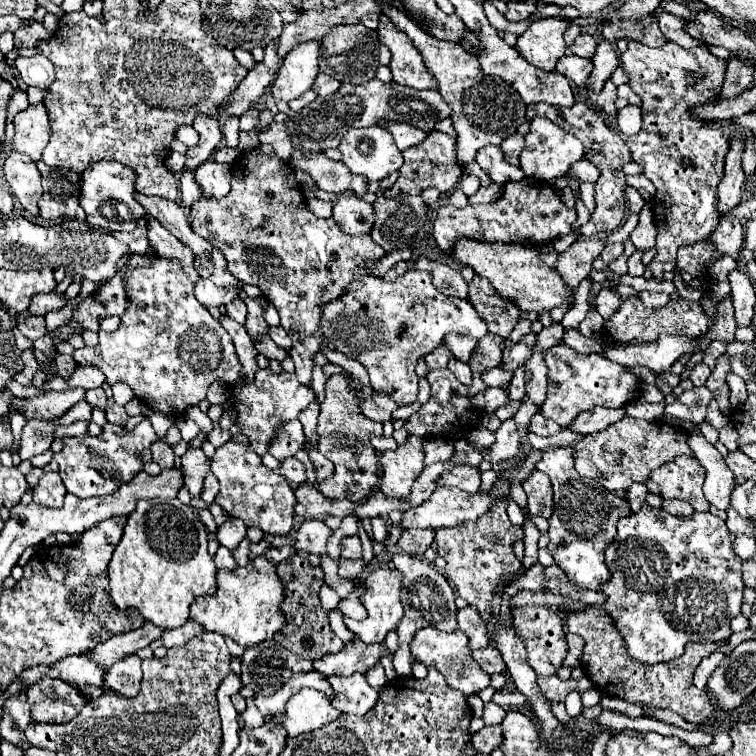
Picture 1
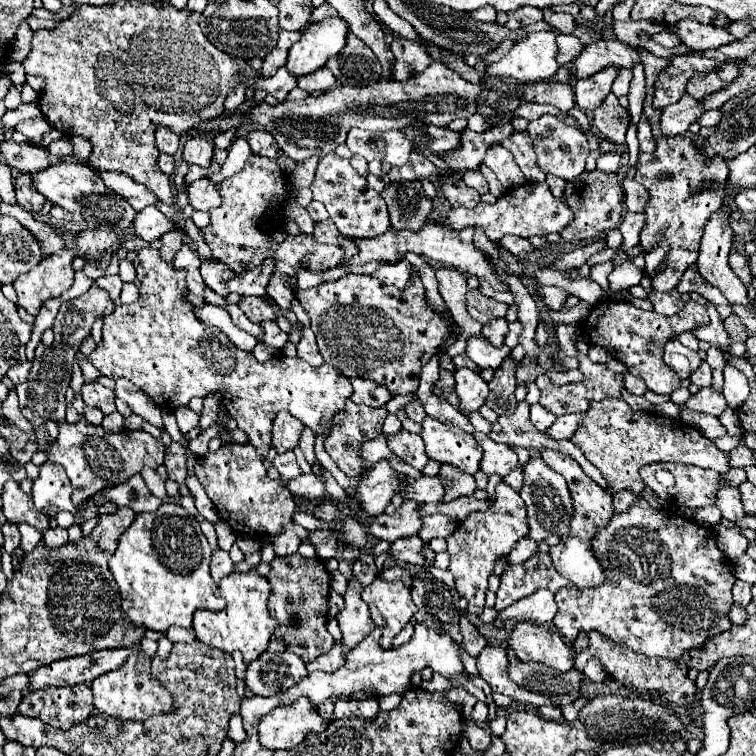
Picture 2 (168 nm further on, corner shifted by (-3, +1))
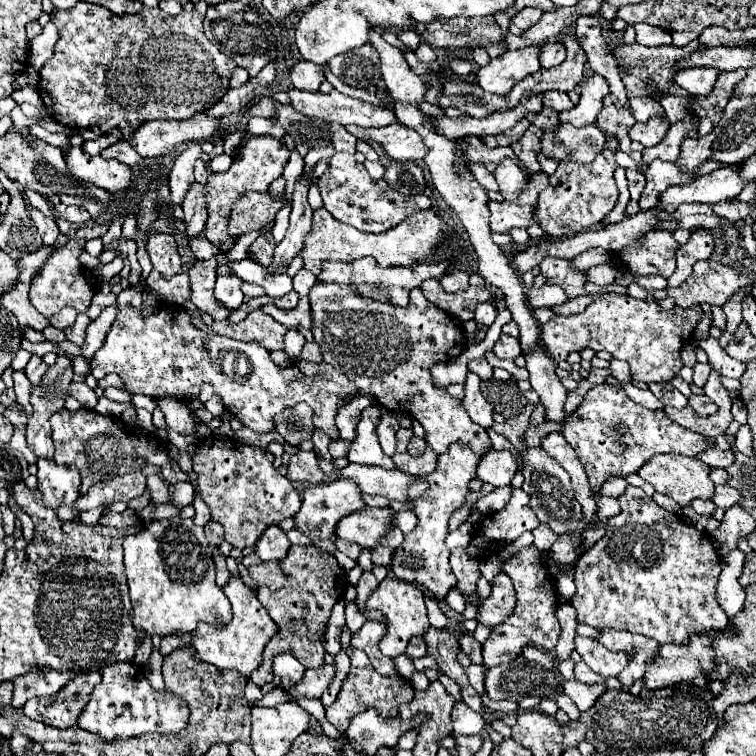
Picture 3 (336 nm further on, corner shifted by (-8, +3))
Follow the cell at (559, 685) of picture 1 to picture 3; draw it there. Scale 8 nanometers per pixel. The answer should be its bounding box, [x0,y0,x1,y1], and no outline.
[486,654,562,702]

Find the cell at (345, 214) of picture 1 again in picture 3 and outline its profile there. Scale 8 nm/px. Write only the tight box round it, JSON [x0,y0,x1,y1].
[316,152,430,234]

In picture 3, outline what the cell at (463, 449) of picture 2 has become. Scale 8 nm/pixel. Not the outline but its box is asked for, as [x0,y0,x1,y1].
[308,284,492,456]

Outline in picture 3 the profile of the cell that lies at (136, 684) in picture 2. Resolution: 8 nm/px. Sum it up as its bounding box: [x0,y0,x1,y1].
[80,662,190,740]

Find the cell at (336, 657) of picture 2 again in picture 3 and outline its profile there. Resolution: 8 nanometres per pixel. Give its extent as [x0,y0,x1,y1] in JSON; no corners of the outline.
[288,664,336,698]

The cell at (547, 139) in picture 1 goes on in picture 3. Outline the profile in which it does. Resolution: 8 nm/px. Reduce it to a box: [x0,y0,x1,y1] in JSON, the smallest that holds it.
[542,124,606,164]

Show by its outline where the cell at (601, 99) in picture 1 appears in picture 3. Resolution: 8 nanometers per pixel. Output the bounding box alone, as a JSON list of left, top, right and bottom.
[596,94,634,152]

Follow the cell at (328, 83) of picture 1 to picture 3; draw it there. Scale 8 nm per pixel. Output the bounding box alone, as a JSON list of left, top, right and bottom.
[290,60,326,90]

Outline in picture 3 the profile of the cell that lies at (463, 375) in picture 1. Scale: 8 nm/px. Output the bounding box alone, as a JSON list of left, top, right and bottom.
[462,372,494,428]

